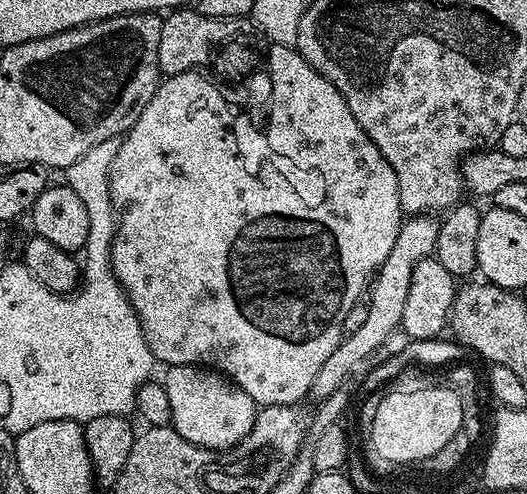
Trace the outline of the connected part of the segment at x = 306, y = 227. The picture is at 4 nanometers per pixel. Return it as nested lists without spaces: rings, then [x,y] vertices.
[[[271,44],[268,56],[274,65],[274,129],[270,142],[286,161],[266,161],[274,165],[274,173],[258,173],[258,169],[242,169],[242,161],[234,161],[234,145],[226,137],[226,121],[218,121],[220,103],[216,103],[214,89],[206,85],[206,75],[198,71],[166,77],[142,110],[132,128],[127,129],[119,140],[116,159],[110,165],[110,199],[115,210],[120,211],[116,221],[114,239],[110,243],[110,262],[114,278],[122,285],[126,297],[142,324],[144,339],[152,351],[155,362],[163,366],[200,365],[209,367],[230,378],[259,406],[293,405],[309,394],[320,367],[336,351],[343,339],[342,328],[352,303],[367,292],[368,286],[378,269],[388,259],[392,243],[396,243],[398,232],[404,220],[400,191],[396,187],[396,171],[380,155],[376,143],[356,123],[344,95],[324,79],[298,53],[297,48],[288,45]]]

